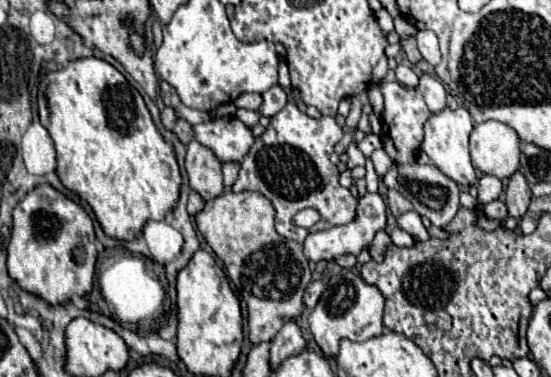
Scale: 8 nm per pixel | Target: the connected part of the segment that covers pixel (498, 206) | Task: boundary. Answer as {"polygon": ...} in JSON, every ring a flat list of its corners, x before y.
{"polygon":[[490,201,490,203,484,203,484,205,478,205,478,209,482,213,486,213,486,217,490,219,496,219,496,221,502,221,504,217,508,217,508,211,506,211,506,205,502,201]]}

